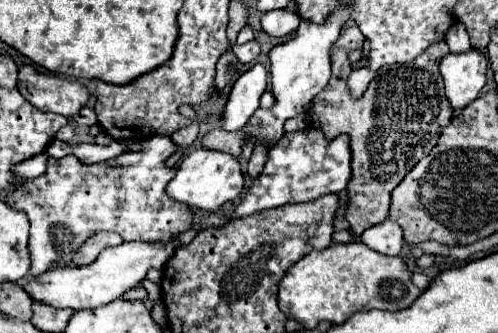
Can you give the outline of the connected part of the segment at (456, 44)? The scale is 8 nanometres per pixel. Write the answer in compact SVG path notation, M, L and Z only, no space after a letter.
M449 30L445 40L447 40L451 52L467 52L467 50L471 48L471 44L469 44L469 36L467 36L467 30L465 30L465 38L451 38L451 30Z

